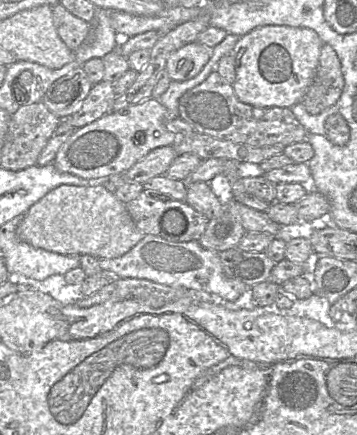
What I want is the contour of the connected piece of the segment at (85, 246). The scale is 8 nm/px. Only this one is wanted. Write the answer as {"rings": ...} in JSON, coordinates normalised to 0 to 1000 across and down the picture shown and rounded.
{"rings":[[[168,425],[92,469],[45,526],[53,552],[171,586],[246,584],[275,595],[331,593],[406,538],[378,517],[350,467],[289,425]]]}

